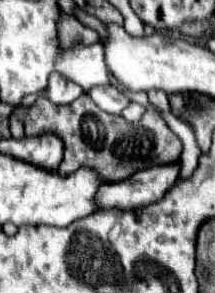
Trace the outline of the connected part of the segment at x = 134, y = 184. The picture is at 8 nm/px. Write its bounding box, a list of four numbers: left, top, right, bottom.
[97,165,181,209]

